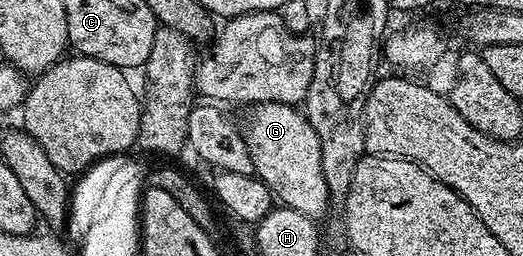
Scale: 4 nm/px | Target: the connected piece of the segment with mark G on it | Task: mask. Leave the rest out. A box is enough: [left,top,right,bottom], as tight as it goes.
[244,103,330,221]

